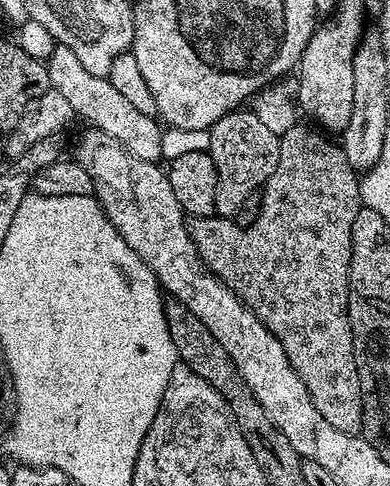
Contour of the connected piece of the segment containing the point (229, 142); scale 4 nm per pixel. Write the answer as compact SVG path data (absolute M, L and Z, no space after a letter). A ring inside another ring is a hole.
M238 107L224 114L209 128L208 152L218 168L217 212L222 215L237 214L248 195L259 192L266 180L276 171L280 159L280 137L268 131L267 125L246 107Z

